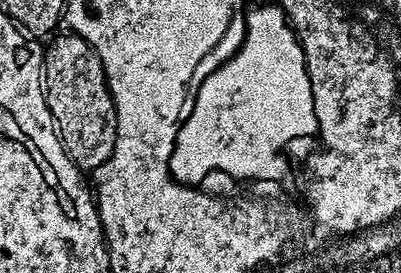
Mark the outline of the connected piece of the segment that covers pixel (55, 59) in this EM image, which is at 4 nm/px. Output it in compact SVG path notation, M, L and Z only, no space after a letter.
M76 33L55 34L45 46L45 97L60 141L82 171L95 171L113 153L117 141L117 111L110 95L105 69L96 50Z

